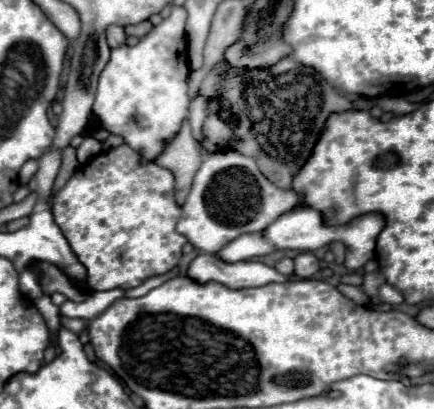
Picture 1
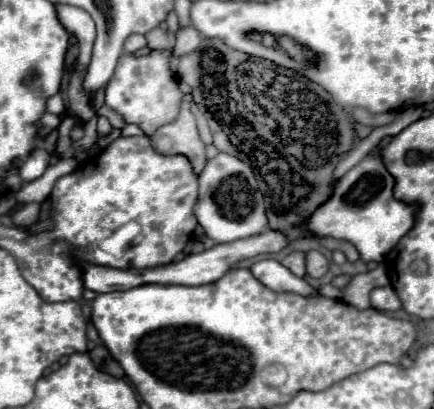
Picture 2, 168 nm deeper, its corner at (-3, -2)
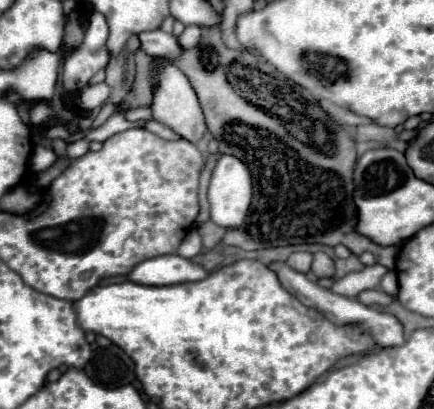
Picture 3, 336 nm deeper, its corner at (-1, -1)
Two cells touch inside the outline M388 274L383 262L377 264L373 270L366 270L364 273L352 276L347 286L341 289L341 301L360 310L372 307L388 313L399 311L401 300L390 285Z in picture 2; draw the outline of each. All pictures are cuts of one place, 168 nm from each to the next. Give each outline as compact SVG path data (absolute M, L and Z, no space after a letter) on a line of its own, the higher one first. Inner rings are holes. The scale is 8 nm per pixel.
M385 263L377 264L374 269L366 270L364 273L352 276L345 288L341 289L344 303L367 310L371 307L370 295L374 288L390 285L389 272Z
M391 285L374 288L370 295L371 307L383 312L399 311L401 300Z

